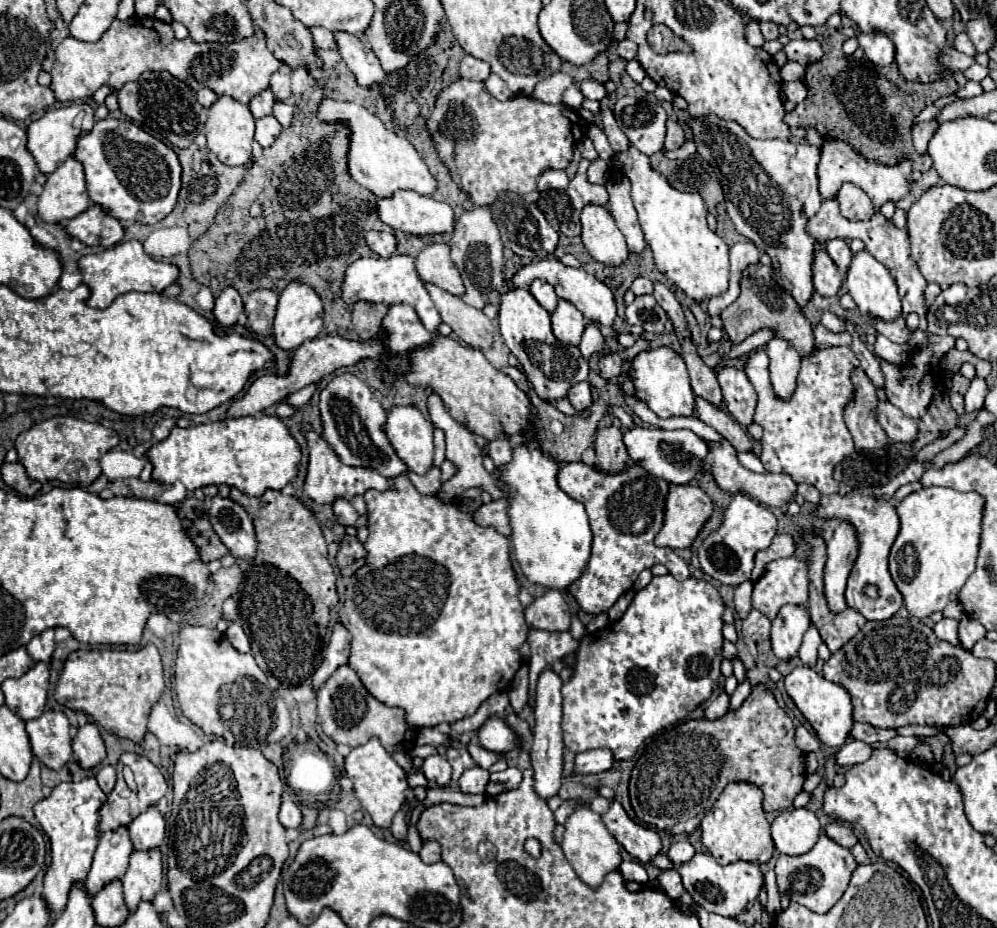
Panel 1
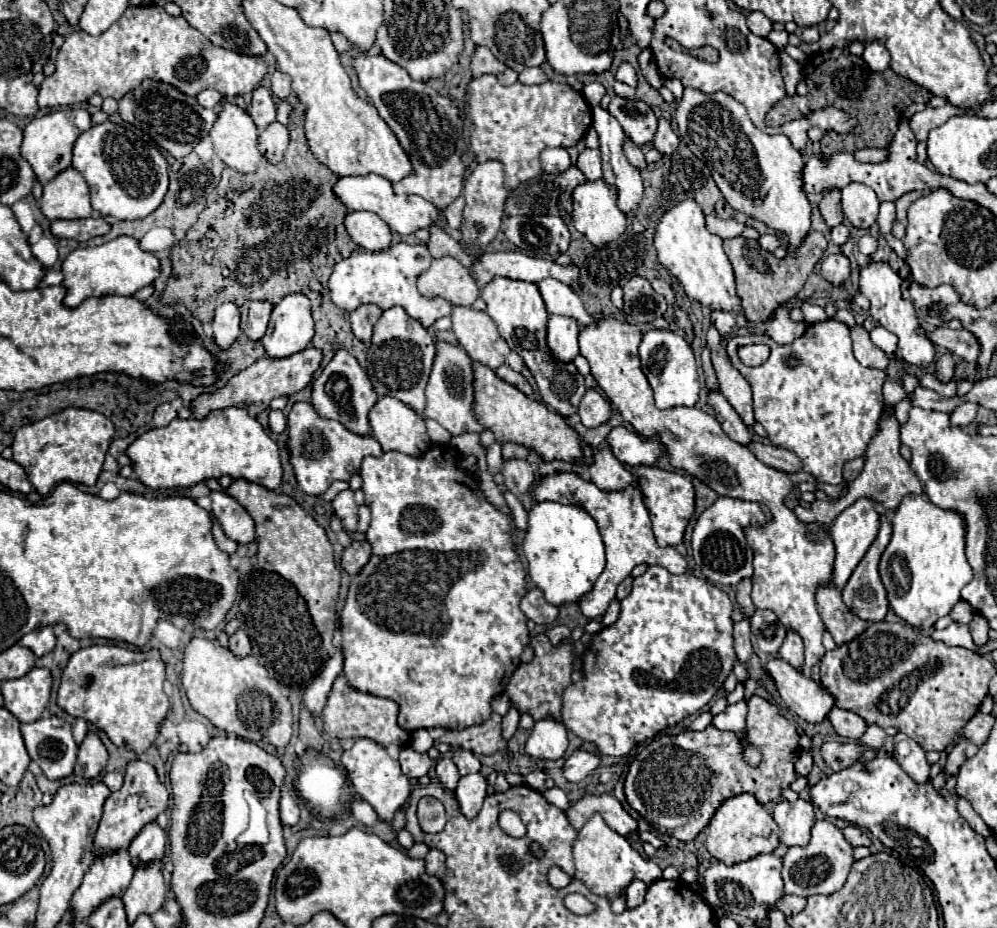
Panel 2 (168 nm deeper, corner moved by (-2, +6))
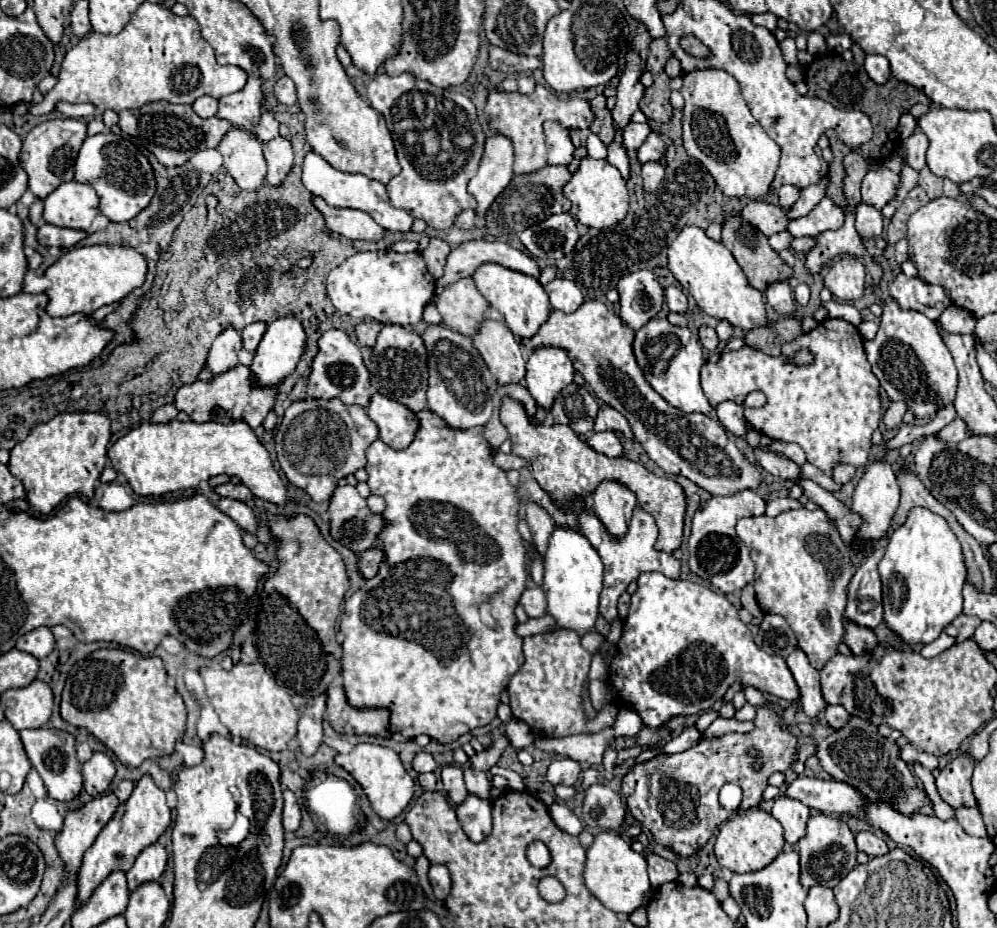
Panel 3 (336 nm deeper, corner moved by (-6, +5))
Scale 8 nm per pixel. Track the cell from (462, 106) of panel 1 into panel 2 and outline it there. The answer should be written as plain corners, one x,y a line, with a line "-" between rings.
481,75
475,77
467,85
467,117
473,123
473,133
471,133
471,149
477,157
477,161
491,161
497,159
505,165
505,187
515,189
519,183
529,181
537,175
541,175
541,165
539,165
539,153
545,147
573,147
577,141
587,133
591,127
591,109
583,95
575,91
567,83
541,83
541,85
523,85
523,83
513,83
513,85
501,85
495,75

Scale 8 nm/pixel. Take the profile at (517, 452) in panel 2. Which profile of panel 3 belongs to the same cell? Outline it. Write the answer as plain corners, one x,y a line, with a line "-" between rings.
495,454
493,457
495,466
499,466
499,468
503,468
503,470
511,470
511,468
515,468
515,470
519,470
519,468
523,468
527,462
523,460
523,458
519,458
519,456
515,456
515,454

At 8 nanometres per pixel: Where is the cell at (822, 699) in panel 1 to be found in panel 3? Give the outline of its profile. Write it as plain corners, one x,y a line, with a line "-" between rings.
643,572
637,584
639,588
631,598
629,614
623,622
623,634
615,644
615,650
611,648
605,656
609,670
607,686
617,708
633,708
643,726
659,728
671,718
709,710
737,680
741,680
743,686
755,686
761,692
789,700
793,710
801,708
799,686
785,660
781,656
769,656
757,648
749,628
739,620
737,608
723,594
691,580
671,580
661,572

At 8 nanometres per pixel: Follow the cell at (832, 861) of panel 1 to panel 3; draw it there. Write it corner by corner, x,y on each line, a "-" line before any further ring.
827,814
811,816
807,822
807,836
799,840
799,856
801,856
801,886
805,890
817,884
835,888
857,866
855,836
843,820
831,818

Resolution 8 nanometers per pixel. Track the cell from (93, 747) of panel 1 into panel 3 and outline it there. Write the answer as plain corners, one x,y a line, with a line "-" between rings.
93,752
93,756
83,764
83,788
91,796
105,792
115,776
113,760
105,752

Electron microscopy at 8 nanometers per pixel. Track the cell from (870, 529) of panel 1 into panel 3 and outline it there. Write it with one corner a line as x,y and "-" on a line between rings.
875,548
865,560
863,566
853,574
847,588
847,608
845,616
859,626
875,628
883,620
883,602
881,602
881,578
877,564
883,558
883,548

